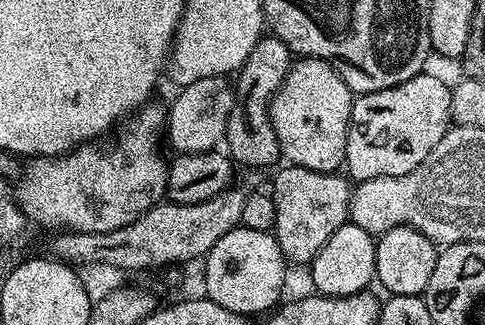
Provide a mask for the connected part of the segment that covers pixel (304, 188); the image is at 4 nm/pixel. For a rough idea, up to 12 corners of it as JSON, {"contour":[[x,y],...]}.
{"contour":[[283,165],[272,231],[287,263],[309,264],[347,225],[351,183]]}

